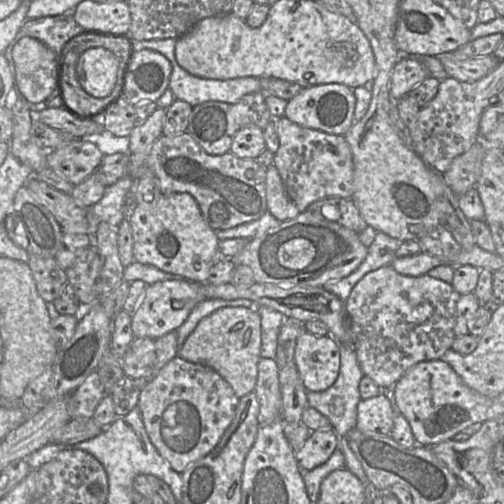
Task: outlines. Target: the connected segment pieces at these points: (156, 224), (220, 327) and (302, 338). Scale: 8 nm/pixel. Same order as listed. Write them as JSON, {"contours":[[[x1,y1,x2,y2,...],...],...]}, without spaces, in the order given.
{"contours":[[[161,194,157,202,133,204,132,208,128,207,128,220,135,261,191,282,207,282,210,269,219,258,219,240,190,194]],[[224,307,199,321,179,348,178,357,215,370,240,399,255,390,260,349,261,319,256,307]],[[306,330,297,339,294,361,307,391,325,391,340,372,339,344,330,335,316,336]]]}

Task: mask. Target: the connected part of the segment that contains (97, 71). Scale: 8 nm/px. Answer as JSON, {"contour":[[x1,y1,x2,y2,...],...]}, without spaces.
{"contour":[[88,47,79,54,75,73,83,91,97,98,108,96,117,81,118,59,104,47]]}

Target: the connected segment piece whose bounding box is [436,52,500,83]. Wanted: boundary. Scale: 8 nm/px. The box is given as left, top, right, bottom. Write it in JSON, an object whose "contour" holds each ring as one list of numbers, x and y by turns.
{"contour":[[443,53,436,56,441,61,448,77,458,81,473,83,489,74,500,62,495,56,456,60,453,53]]}

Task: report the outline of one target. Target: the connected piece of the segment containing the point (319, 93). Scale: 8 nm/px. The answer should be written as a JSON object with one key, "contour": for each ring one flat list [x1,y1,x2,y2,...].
{"contour":[[338,83,321,84,303,88,288,100,284,116,302,127,344,136,354,123,355,103,353,89,348,86]]}

